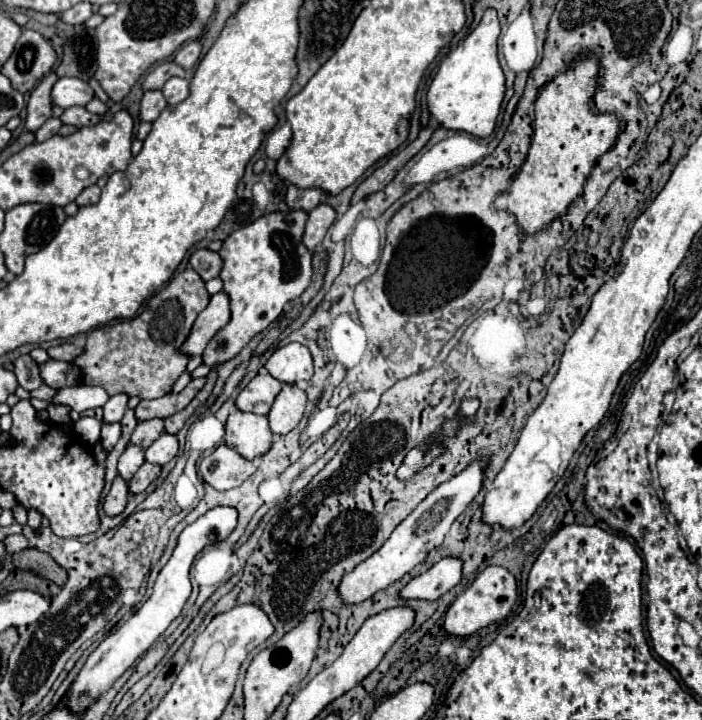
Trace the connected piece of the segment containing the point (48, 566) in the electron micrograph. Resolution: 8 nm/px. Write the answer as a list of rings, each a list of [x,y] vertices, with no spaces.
[[[26,548],[18,554],[12,556],[12,564],[16,568],[22,568],[22,570],[28,570],[28,572],[34,572],[58,586],[62,586],[66,582],[66,570],[60,568],[50,556],[46,556],[44,552],[38,552],[36,548]]]

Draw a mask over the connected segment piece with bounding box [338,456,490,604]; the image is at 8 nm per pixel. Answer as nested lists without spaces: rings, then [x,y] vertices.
[[[482,456],[472,460],[466,470],[454,474],[450,480],[446,480],[444,484],[436,486],[422,502],[416,510],[412,510],[408,514],[408,518],[404,518],[396,530],[392,532],[392,536],[384,542],[384,546],[380,550],[376,550],[368,560],[364,560],[362,564],[358,564],[350,574],[346,574],[340,582],[340,596],[346,604],[356,604],[356,602],[364,602],[370,596],[374,596],[376,592],[384,590],[386,586],[390,586],[392,582],[400,580],[406,572],[410,572],[416,564],[420,564],[430,550],[438,548],[444,540],[444,536],[448,534],[450,526],[454,524],[454,520],[468,508],[468,504],[478,496],[482,482],[484,482],[484,474],[488,468],[488,460],[490,456]]]

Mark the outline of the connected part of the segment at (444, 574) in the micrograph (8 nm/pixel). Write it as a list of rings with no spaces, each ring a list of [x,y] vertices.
[[[442,558],[424,574],[412,578],[402,590],[402,598],[422,598],[438,600],[448,590],[452,590],[462,578],[462,560],[460,558]]]

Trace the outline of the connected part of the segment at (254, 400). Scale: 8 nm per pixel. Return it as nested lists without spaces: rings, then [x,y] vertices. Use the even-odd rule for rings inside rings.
[[[256,374],[250,384],[238,394],[236,406],[244,412],[254,412],[254,414],[268,414],[274,398],[278,396],[282,384],[272,378],[270,374]]]

